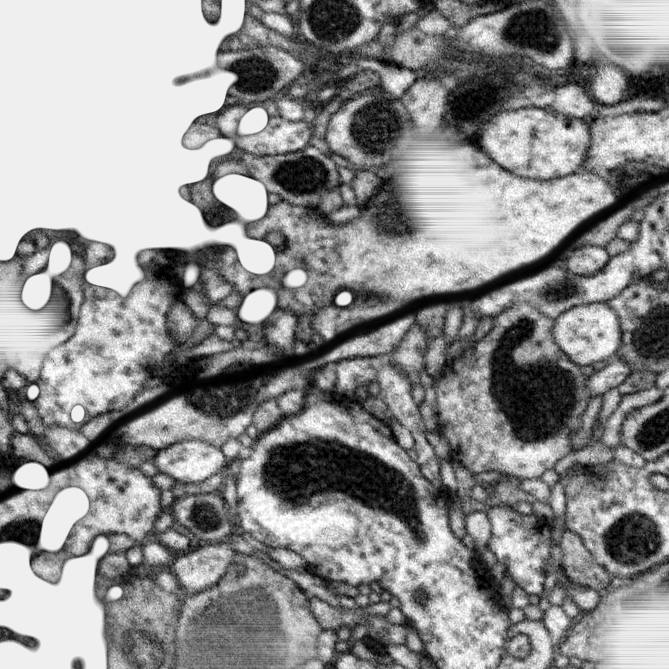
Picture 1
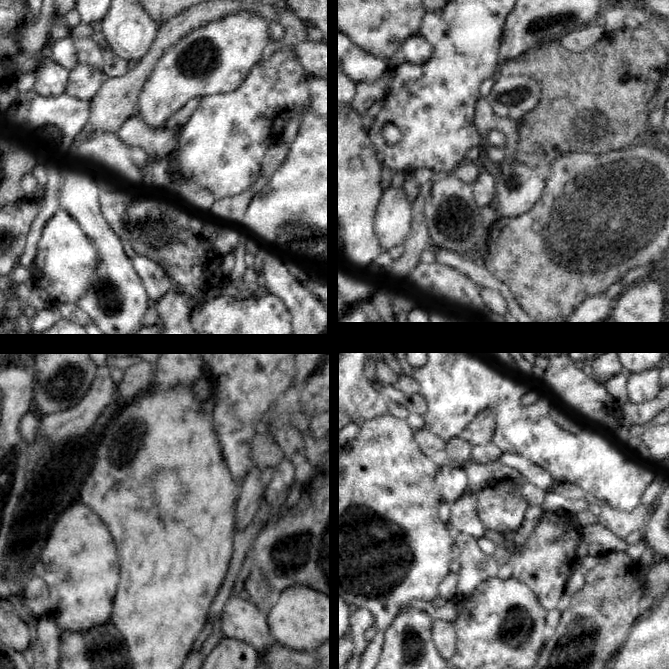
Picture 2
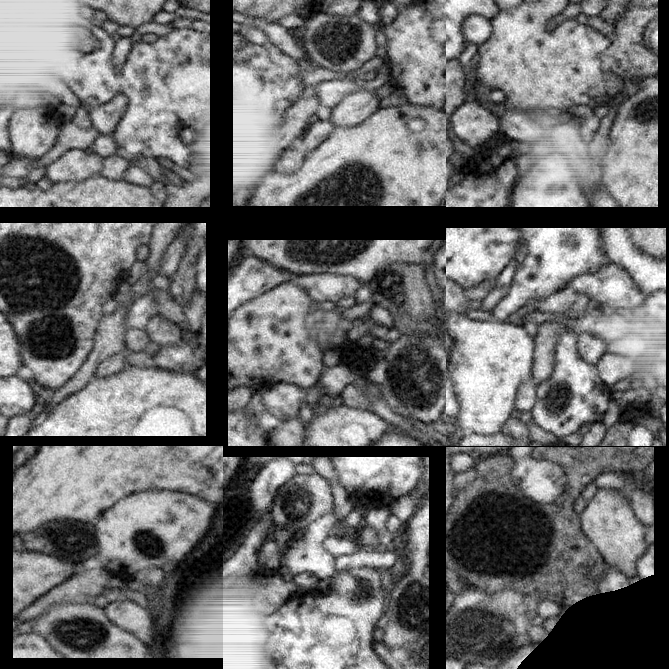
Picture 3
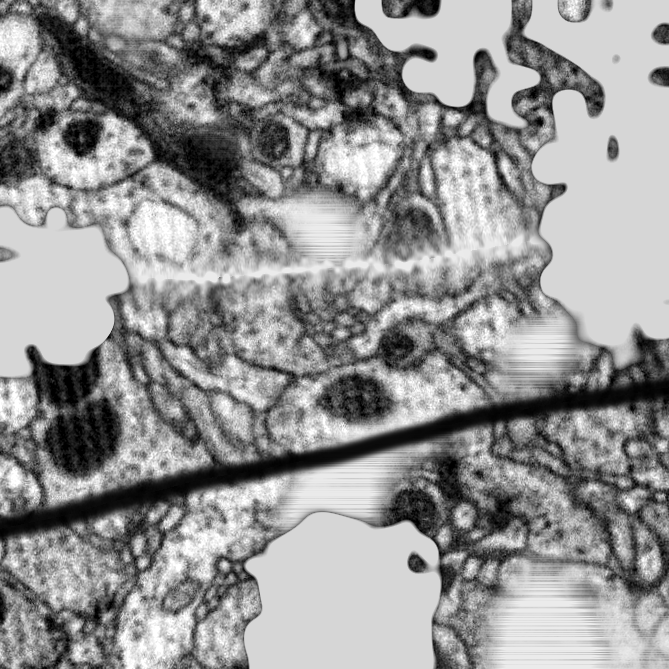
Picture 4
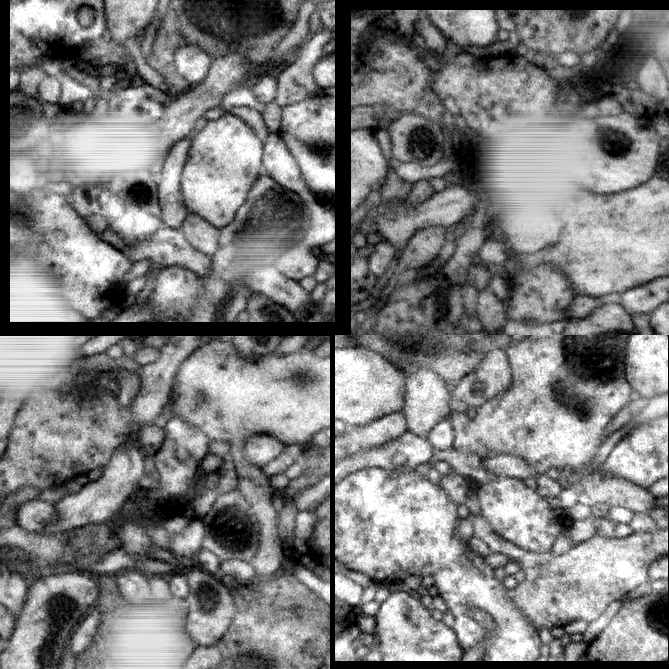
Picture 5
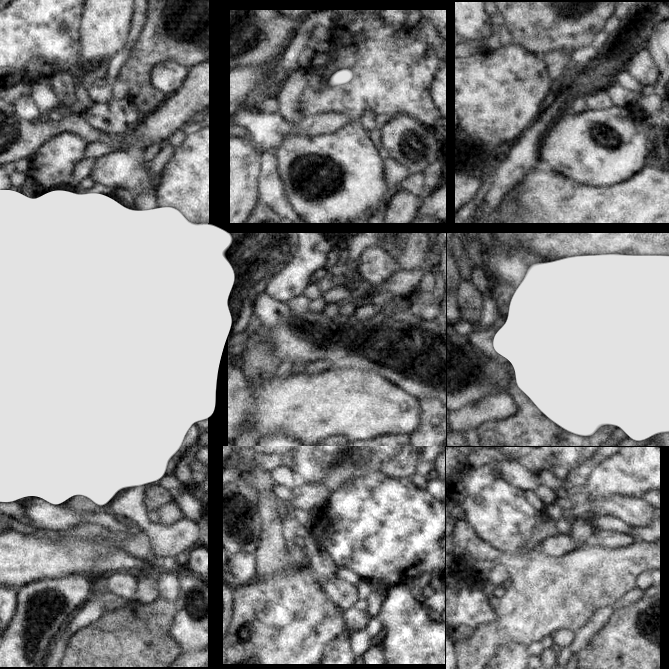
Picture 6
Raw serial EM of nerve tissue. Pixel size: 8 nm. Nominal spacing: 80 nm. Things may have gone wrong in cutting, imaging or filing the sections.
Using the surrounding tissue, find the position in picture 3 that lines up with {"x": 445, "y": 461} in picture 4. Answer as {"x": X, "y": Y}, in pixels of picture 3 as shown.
{"x": 391, "y": 75}

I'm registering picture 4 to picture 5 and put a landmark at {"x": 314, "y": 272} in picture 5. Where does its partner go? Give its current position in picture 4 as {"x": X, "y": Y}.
{"x": 356, "y": 303}

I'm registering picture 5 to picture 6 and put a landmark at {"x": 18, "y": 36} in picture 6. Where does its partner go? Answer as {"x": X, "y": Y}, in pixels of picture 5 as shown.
{"x": 41, "y": 23}

